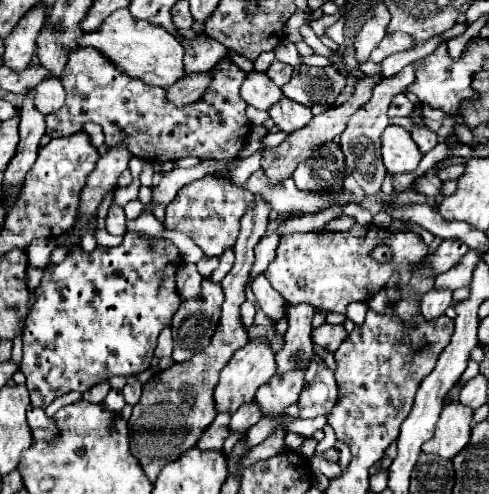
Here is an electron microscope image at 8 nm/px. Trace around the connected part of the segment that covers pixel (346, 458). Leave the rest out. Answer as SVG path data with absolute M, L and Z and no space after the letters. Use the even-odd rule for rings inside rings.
M337 440L334 448L339 455L339 465L341 465L341 469L347 469L352 456L349 447L343 443L343 441Z

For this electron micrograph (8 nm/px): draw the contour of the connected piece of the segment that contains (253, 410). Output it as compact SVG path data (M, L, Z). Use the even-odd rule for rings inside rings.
M251 403L247 407L239 407L239 411L235 411L235 415L231 415L229 431L247 433L247 429L253 427L253 423L257 423L259 419L261 419L261 415L259 415L259 409L255 407L255 403Z

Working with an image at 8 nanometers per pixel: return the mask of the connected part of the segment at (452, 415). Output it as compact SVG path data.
M447 403L443 415L435 425L431 441L423 443L423 453L431 453L443 459L453 459L469 441L473 411L461 403Z

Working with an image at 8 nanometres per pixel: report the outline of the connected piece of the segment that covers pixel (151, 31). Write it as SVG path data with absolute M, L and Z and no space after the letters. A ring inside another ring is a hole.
M127 9L115 11L111 17L107 17L107 23L99 27L99 31L93 33L83 33L77 43L87 43L91 47L99 47L103 55L107 55L121 71L125 71L131 77L141 79L147 85L157 85L157 87L171 87L177 81L185 79L185 65L183 65L183 55L185 49L183 45L163 27L139 21L135 23L131 19L131 13Z

